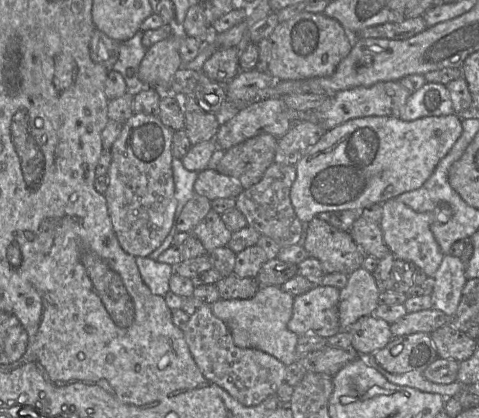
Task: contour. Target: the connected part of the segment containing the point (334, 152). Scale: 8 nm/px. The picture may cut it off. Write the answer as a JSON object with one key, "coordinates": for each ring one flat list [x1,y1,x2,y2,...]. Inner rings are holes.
{"coordinates":[[456,115,423,117,413,121,404,121,399,117,369,116,351,119,328,131,313,145,298,161,296,167,296,180,294,181,290,198,298,218,303,223,310,222,319,213,335,210,360,211,373,204,382,204,394,199,400,194,420,188,432,175,440,160,445,157,462,134,462,120]]}

